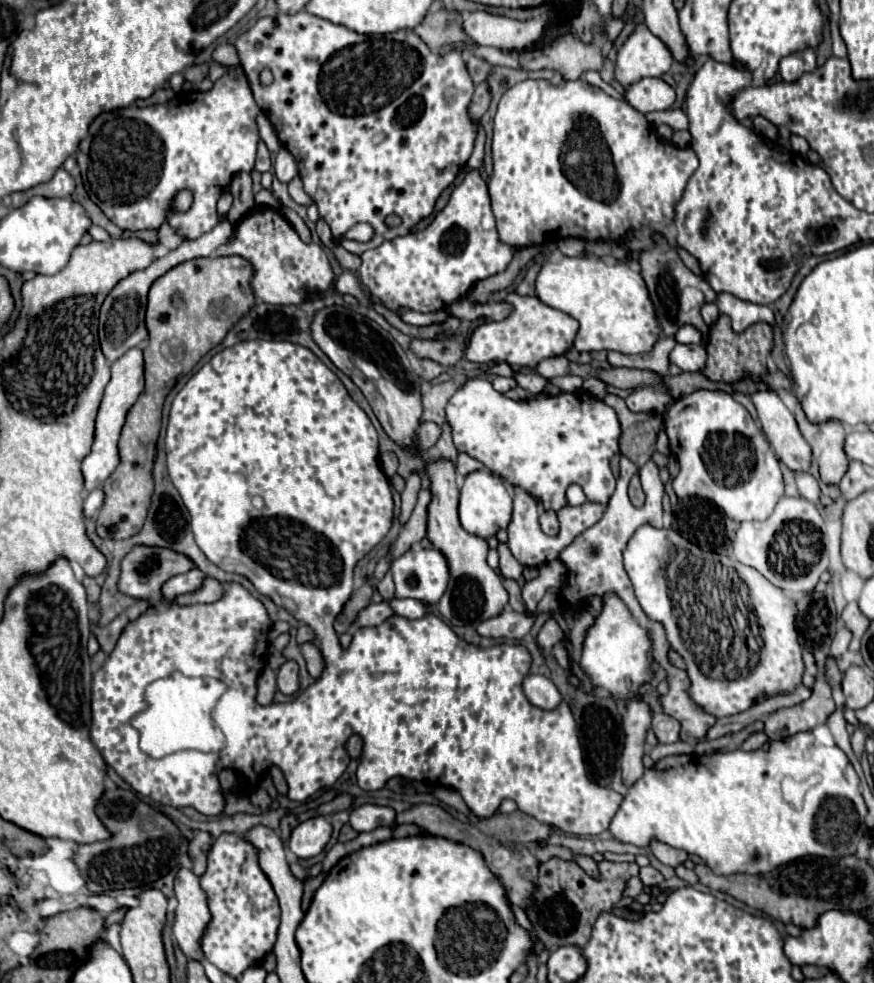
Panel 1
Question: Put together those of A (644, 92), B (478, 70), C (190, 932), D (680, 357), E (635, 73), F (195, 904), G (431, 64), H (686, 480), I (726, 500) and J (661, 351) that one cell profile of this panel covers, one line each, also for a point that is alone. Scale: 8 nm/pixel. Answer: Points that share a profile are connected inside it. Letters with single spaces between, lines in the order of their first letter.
A
B
C F
D
E
G
H I
J

